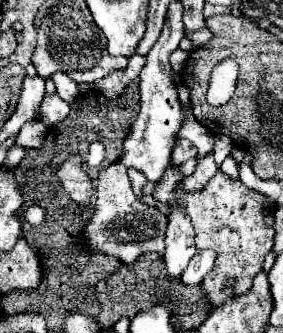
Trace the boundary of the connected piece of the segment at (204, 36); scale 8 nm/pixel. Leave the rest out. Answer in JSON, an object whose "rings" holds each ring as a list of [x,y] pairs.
{"rings":[[[207,26],[201,29],[201,31],[191,32],[185,29],[185,35],[187,35],[190,40],[193,40],[193,42],[195,42],[194,46],[197,46],[197,48],[204,46],[213,38],[213,32],[210,32]]]}

